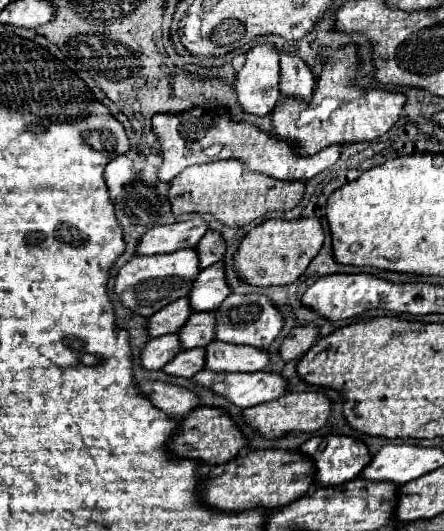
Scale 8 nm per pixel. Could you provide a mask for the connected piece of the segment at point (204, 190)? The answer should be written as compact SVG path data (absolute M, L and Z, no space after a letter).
M225 159L207 165L187 167L177 179L171 181L169 201L173 205L173 213L211 213L215 219L229 227L243 227L257 217L263 217L267 211L287 211L293 209L305 193L305 181L289 181L281 183L281 179L269 179L269 175L261 175L245 169L245 163L237 163L237 159Z

